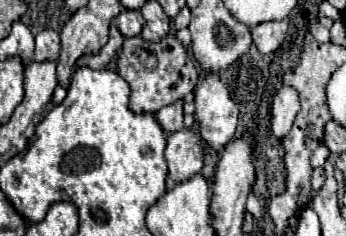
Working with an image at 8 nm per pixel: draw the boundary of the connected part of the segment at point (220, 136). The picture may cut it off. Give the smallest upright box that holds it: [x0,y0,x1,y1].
[195,73,239,151]

